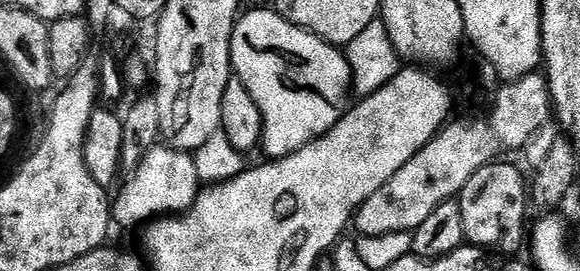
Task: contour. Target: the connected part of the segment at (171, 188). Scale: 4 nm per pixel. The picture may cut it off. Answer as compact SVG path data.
M156 145L143 157L140 165L129 172L130 180L117 188L118 196L112 199L112 219L122 227L138 227L159 218L169 217L186 211L196 201L200 190L200 180L196 173L193 154L189 151L177 151L165 145Z

